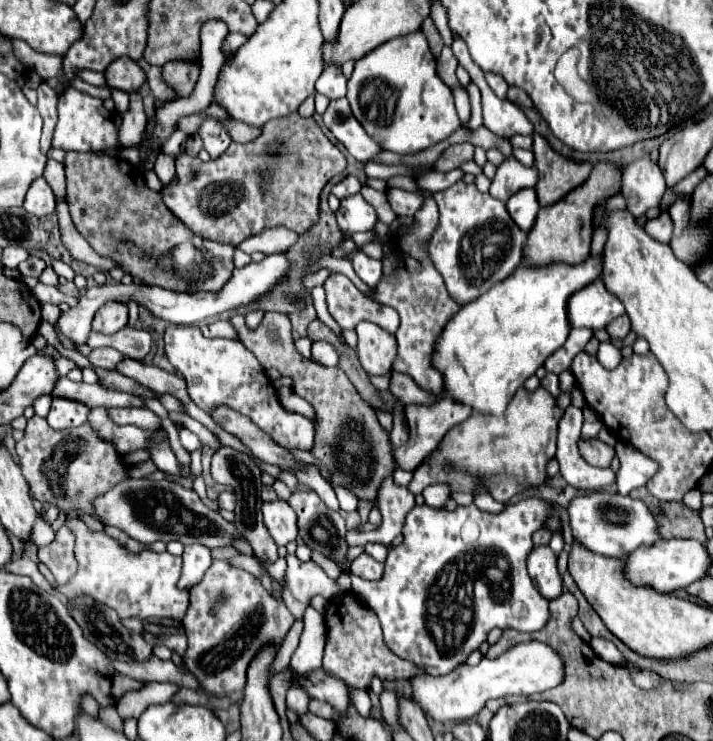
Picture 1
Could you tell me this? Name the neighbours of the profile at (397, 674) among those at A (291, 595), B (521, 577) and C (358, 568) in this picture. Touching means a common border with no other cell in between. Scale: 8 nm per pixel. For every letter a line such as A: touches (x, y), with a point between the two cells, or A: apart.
A: touches (335, 596)
B: touches (382, 635)
C: apart

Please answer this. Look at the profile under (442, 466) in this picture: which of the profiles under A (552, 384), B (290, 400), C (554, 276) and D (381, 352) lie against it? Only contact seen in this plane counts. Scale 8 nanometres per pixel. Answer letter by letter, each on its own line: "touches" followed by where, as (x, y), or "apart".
A: touches (548, 391)
B: apart
C: touches (504, 409)
D: apart

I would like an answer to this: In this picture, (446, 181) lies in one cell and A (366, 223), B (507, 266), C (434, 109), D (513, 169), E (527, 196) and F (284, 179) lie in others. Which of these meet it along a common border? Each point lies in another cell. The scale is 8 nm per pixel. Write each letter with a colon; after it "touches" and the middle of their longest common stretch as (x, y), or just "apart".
A: apart
B: touches (446, 188)
C: apart
D: apart
E: apart
F: apart

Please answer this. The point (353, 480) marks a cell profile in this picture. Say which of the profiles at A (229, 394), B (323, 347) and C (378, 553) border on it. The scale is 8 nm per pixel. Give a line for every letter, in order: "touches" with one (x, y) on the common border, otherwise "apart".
A: touches (253, 354)
B: touches (323, 364)
C: apart

